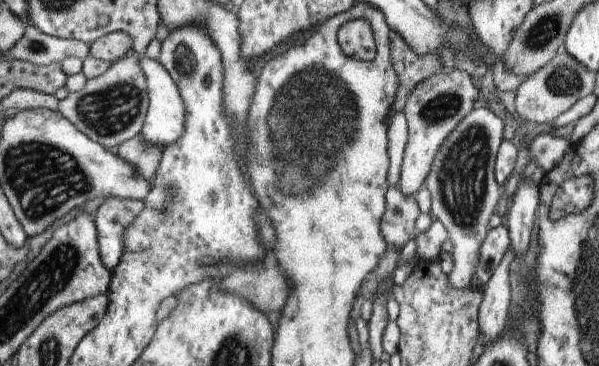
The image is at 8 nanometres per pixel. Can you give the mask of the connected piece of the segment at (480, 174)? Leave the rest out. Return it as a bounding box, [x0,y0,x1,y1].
[424,103,505,290]

